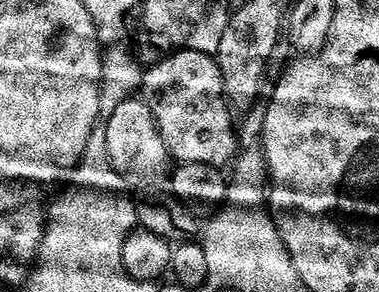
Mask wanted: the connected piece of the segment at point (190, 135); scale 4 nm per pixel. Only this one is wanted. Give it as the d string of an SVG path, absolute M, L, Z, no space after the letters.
M176 48L160 56L156 65L143 69L141 100L147 104L167 152L176 162L205 163L223 167L237 152L235 125L223 95L221 71L210 52Z

